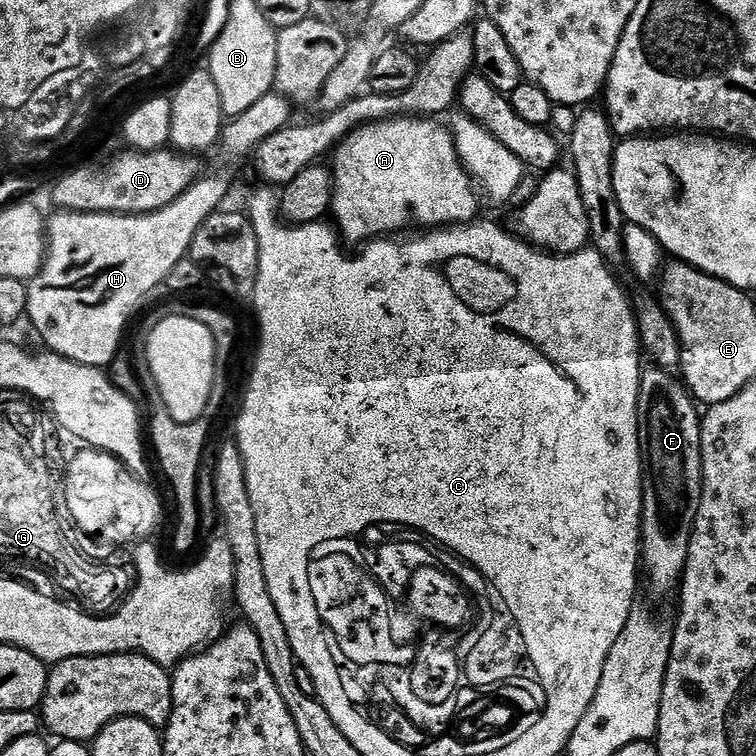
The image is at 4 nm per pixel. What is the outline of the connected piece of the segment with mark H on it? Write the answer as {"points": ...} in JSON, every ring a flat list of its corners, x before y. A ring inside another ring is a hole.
{"points":[[236,152,215,153,216,161,212,164,212,169,205,176,200,176,196,181,189,183,174,202,167,204,165,208,159,208,156,212,143,212,141,216,121,216,115,212,69,212,67,210,53,211,53,216,46,220,46,251,43,255,40,271,27,281,26,284,26,320,36,327,36,332,49,344,51,351,58,356,65,356,68,360,73,360,79,364,85,364,91,368,107,369,107,364,116,356,116,351,120,348,120,339,124,336,124,327,128,324,128,319,132,316,132,311,155,290,156,287,163,285,173,270,174,266,182,263,189,255,191,240,196,231,208,220,208,217,217,211,220,203,228,196,228,191,232,188,232,168,231,164,236,164,241,157]]}

